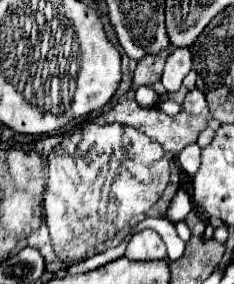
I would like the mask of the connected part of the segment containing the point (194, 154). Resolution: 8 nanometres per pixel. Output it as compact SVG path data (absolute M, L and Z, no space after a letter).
M191 143L187 145L181 155L179 155L179 165L183 171L187 171L189 175L195 175L197 169L199 169L199 161L201 161L201 147L197 143Z

